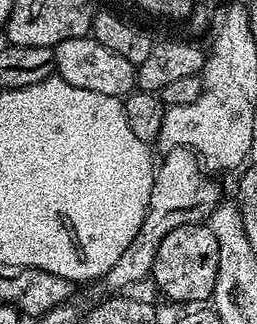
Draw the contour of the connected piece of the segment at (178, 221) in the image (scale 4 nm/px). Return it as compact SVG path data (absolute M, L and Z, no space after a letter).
M169 148L163 153L164 161L159 161L152 177L150 202L147 204L146 216L139 227L134 241L123 251L123 256L97 285L99 295L114 294L145 280L151 275L154 258L157 256L161 240L170 230L182 225L203 223L217 205L221 203L219 186L200 169L201 161L191 148Z

